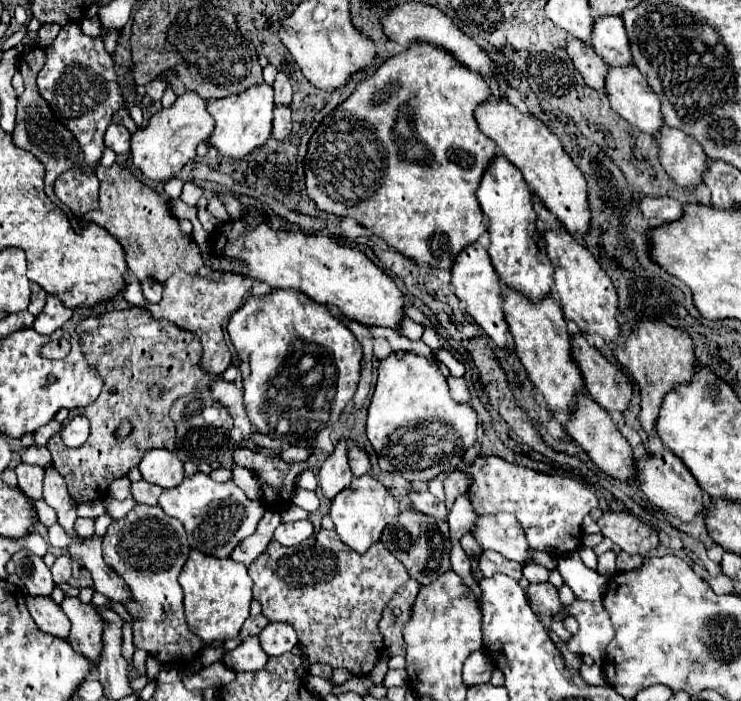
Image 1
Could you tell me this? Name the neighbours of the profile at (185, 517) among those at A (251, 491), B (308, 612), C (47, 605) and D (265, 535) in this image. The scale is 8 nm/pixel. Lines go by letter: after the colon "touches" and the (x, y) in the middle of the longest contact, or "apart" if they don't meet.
A: touches (244, 491)
B: apart
C: apart
D: touches (250, 535)

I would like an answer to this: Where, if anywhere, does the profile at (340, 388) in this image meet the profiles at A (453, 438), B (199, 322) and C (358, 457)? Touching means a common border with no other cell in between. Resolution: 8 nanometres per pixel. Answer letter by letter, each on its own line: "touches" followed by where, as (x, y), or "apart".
A: apart
B: touches (229, 318)
C: apart

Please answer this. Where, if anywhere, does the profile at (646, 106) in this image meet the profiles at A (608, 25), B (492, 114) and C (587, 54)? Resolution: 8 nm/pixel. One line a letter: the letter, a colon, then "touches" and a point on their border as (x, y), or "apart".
A: touches (621, 67)
B: apart
C: touches (605, 79)

